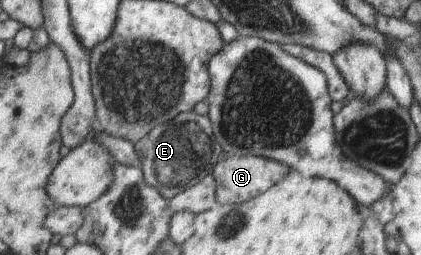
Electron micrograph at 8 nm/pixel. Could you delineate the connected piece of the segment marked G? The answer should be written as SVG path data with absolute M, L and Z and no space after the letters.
M224 155L215 165L213 174L217 181L218 204L237 204L256 197L277 181L282 180L284 176L288 175L288 167L282 162L274 163L274 160L262 156Z

